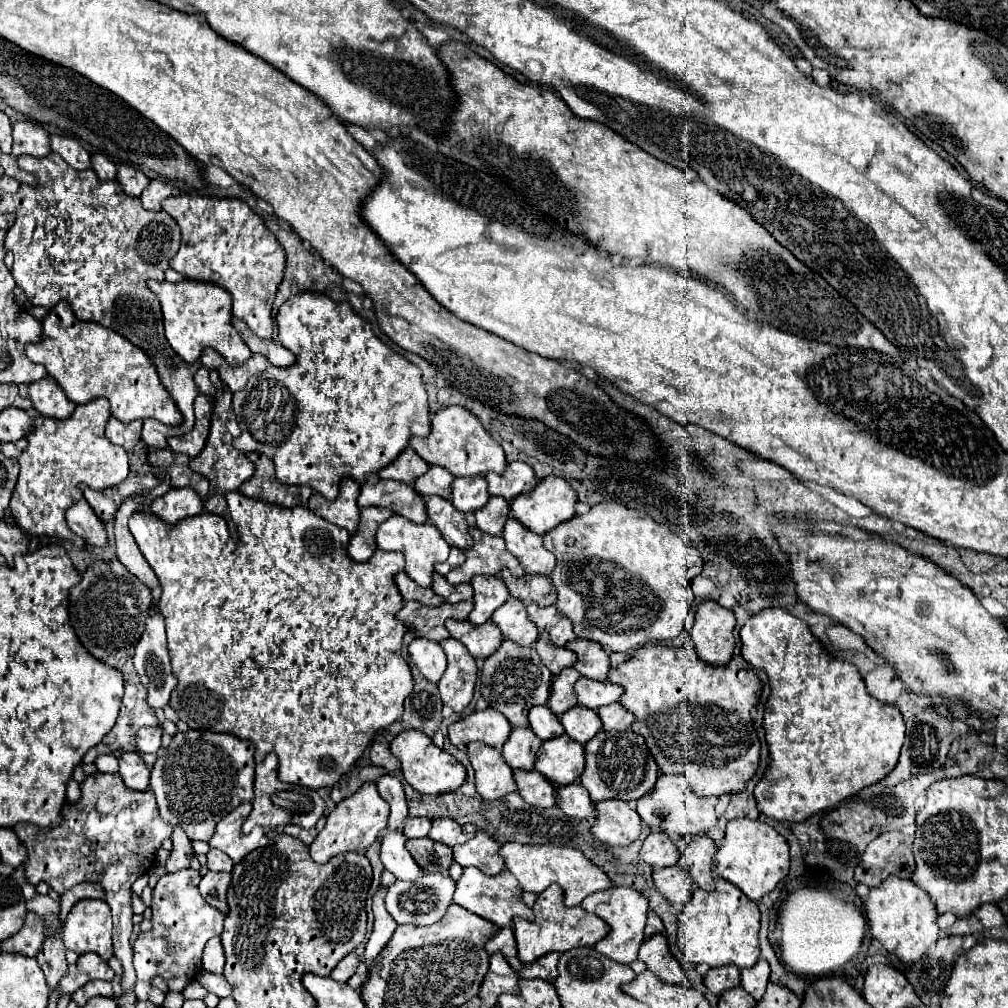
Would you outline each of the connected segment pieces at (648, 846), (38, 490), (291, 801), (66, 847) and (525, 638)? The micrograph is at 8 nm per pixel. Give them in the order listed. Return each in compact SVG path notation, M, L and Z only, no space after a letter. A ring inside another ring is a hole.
M655 831L655 833L649 833L649 837L643 841L639 857L655 869L657 867L671 867L677 863L679 851L673 845L673 841L667 837L667 833Z
M105 399L77 405L67 421L33 415L33 429L27 433L29 445L19 455L21 473L11 497L11 513L25 533L75 539L75 533L65 523L65 511L79 499L79 485L85 483L101 491L127 479L129 459L125 449L105 437L109 417L109 401Z
M269 753L263 763L255 769L255 799L253 799L253 811L243 823L243 833L249 833L255 825L261 827L279 827L279 825L299 825L303 829L311 829L317 819L323 815L325 803L319 797L317 791L299 787L299 785L285 785L277 779L277 757Z
M95 773L87 777L81 785L81 801L77 805L65 805L63 809L63 821L59 827L53 829L41 829L37 825L29 823L17 823L15 833L21 839L21 843L27 847L29 859L25 861L25 875L31 885L37 885L39 881L45 881L53 891L63 895L67 889L71 889L77 883L99 883L105 889L105 901L111 907L113 915L113 949L115 957L123 963L123 989L133 989L135 985L135 969L133 969L133 949L129 943L131 927L133 927L133 909L131 909L131 885L149 871L149 867L155 863L155 853L161 847L165 839L171 837L173 827L165 823L159 817L159 809L155 803L155 795L151 791L133 791L129 789L119 773Z
M509 597L493 613L491 621L501 629L501 633L503 633L505 639L515 641L517 645L531 647L537 641L537 637L539 637L537 627L527 617L525 605L519 599L515 599L515 597Z

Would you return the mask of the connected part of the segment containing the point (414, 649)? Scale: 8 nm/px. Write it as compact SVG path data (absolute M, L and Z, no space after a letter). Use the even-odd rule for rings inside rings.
M419 637L413 639L409 645L409 657L415 663L415 667L421 671L421 675L431 683L437 683L445 673L445 665L447 665L445 653L441 645L435 641L419 639Z

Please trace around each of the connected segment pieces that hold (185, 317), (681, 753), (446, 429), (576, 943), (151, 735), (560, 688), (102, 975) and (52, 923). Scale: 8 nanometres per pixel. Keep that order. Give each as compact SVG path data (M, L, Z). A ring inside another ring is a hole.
M183 279L179 283L169 281L147 281L149 289L159 297L161 309L163 309L163 325L165 325L165 337L173 351L185 361L195 363L205 347L213 347L219 351L225 361L233 367L243 365L251 351L231 325L231 295L219 285L213 283L201 283L193 279Z
M647 645L637 649L631 659L611 669L609 681L625 689L619 703L635 715L631 729L645 737L661 773L681 773L697 795L717 797L743 791L745 783L755 775L759 767L759 739L751 721L751 709L757 705L763 685L753 671L733 663L713 667L697 657L693 645Z
M459 405L439 409L433 415L429 437L411 437L409 443L415 449L415 453L429 465L439 465L455 477L485 475L489 471L503 473L503 469L507 467L505 451L501 449L501 445L489 433L485 433L481 421L477 421L473 413Z
M549 885L537 897L537 901L533 905L533 915L535 915L533 923L527 923L523 919L513 919L513 933L517 939L517 951L519 951L519 959L523 963L533 963L551 951L565 953L573 947L593 947L597 941L601 941L609 933L607 923L601 921L597 915L587 913L579 905L565 907L563 905L563 891L559 885Z
M157 709L155 713L158 718L157 727L141 727L137 731L137 751L139 753L157 753L157 749L161 747L162 724L165 721L165 715L163 709Z
M569 667L565 671L561 671L561 675L557 675L553 679L553 687L551 687L551 697L547 701L547 707L557 715L561 717L565 711L569 711L571 707L577 705L577 695L575 695L575 681L579 679L581 675L577 673L577 669Z
M85 953L77 959L75 965L69 965L69 971L65 973L63 981L59 983L59 997L63 995L73 995L79 987L93 979L103 979L111 981L113 979L113 969L103 961L97 953Z
M37 895L35 899L27 901L27 909L35 911L37 915L41 915L45 925L49 929L53 929L55 933L59 933L61 921L57 919L57 915L59 915L59 903L57 901L53 901L49 895Z

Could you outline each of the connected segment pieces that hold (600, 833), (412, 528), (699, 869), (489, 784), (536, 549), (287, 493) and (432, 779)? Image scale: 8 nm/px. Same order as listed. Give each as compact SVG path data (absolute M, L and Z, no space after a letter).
M607 799L595 805L595 819L591 825L593 837L611 847L631 845L641 833L641 819L635 809L631 809L621 799Z
M393 515L387 521L381 523L375 535L377 549L381 551L401 551L405 555L405 573L419 585L419 587L431 587L431 575L433 575L433 565L443 563L449 557L449 545L437 533L437 529L431 523L417 525L407 521L401 515Z
M695 835L679 859L679 863L693 877L693 881L705 891L715 889L713 877L711 877L711 865L713 865L715 851L717 851L717 847L715 847L713 839L709 839L707 835Z
M469 743L467 753L475 769L475 789L483 799L495 801L515 791L513 769L503 761L497 749L485 743Z
M509 517L503 529L503 539L507 551L515 555L529 575L549 575L555 567L555 557L543 547L543 539L537 533L531 533L517 519Z
M249 453L247 457L255 465L255 475L239 487L239 491L243 495L247 495L251 499L273 503L273 505L281 505L281 507L307 505L307 501L313 493L311 487L283 485L283 483L277 481L273 461L269 457L265 457L261 453Z
M403 731L391 743L391 753L401 761L401 771L405 781L419 793L425 795L441 795L459 789L465 781L465 767L447 751L433 745L425 733L417 731Z

